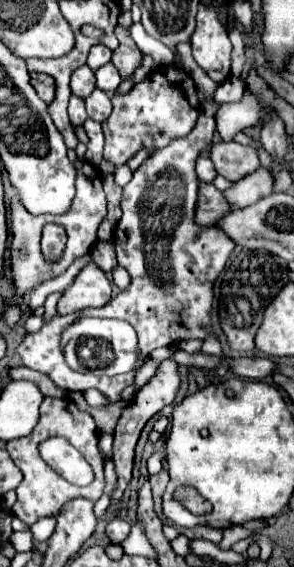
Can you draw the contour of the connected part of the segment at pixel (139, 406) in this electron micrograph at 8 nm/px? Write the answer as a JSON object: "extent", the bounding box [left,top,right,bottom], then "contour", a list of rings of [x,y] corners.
{"extent":[112,359,180,503],"contour":[[[172,359],[164,361],[156,373],[156,377],[150,379],[150,383],[146,383],[138,393],[136,397],[124,407],[122,411],[122,417],[116,425],[116,431],[114,431],[114,447],[112,447],[112,461],[114,461],[114,467],[116,467],[116,475],[118,475],[118,489],[114,491],[112,495],[112,503],[118,501],[124,493],[124,489],[128,487],[130,479],[132,479],[132,463],[134,463],[134,447],[136,447],[136,441],[140,437],[140,431],[144,429],[144,425],[148,423],[150,417],[154,417],[158,411],[162,411],[166,405],[174,403],[176,399],[176,393],[180,389],[180,373],[178,373],[178,363],[174,363]]]}

